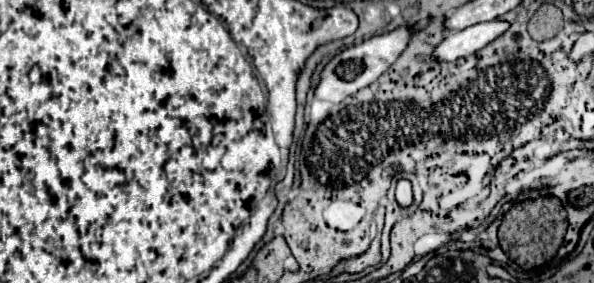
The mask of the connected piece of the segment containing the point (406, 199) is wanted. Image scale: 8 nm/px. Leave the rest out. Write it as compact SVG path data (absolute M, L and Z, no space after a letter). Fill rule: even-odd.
M398 180L398 184L396 184L396 202L402 208L408 208L412 204L412 188L410 188L408 180Z

